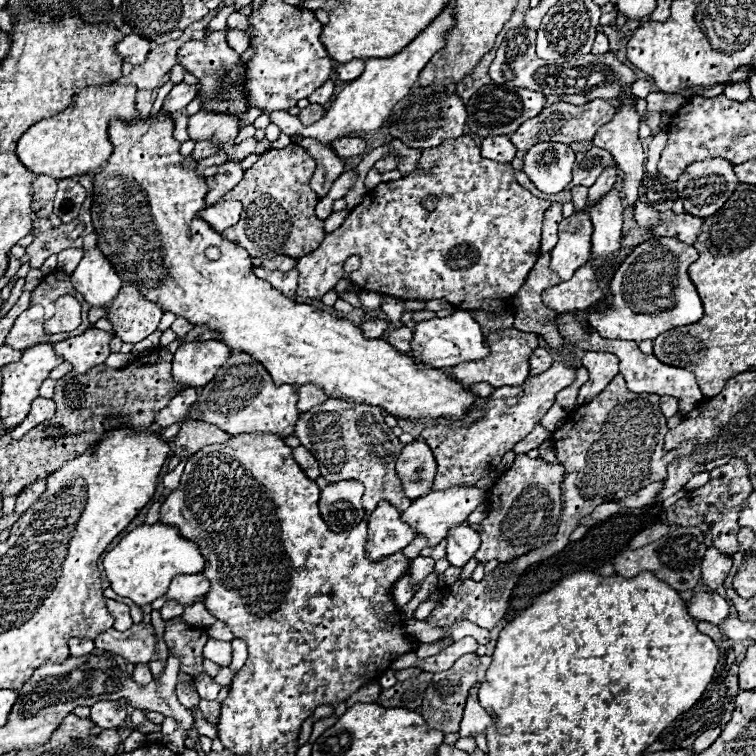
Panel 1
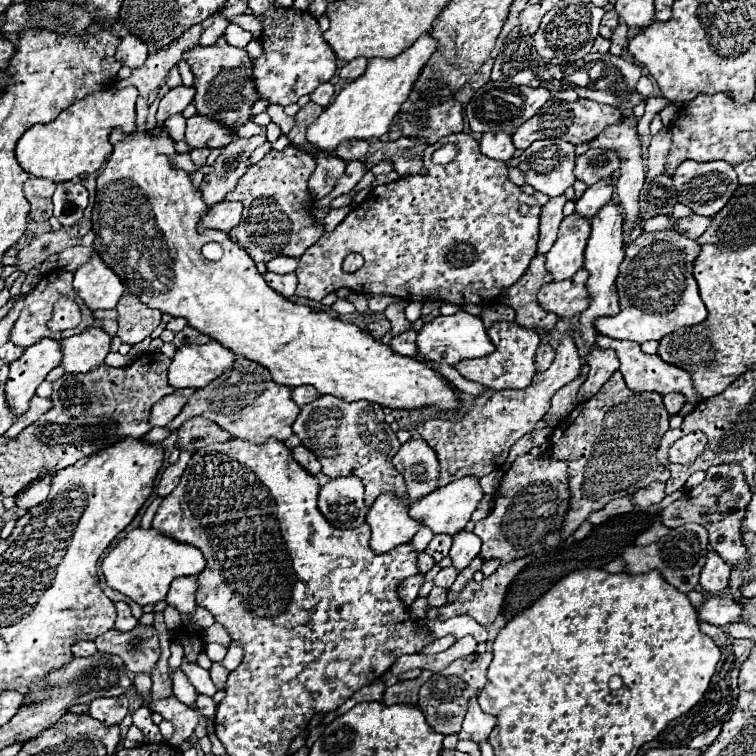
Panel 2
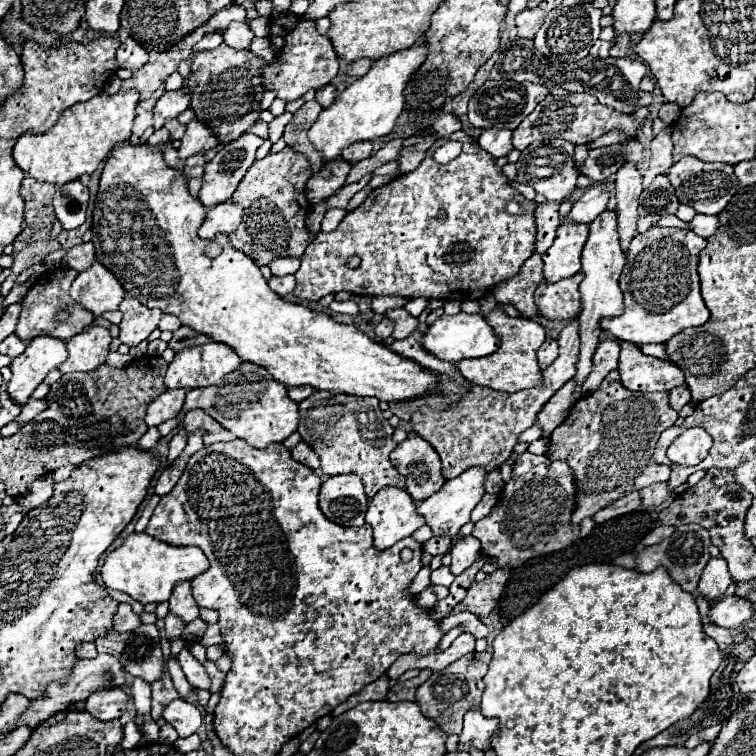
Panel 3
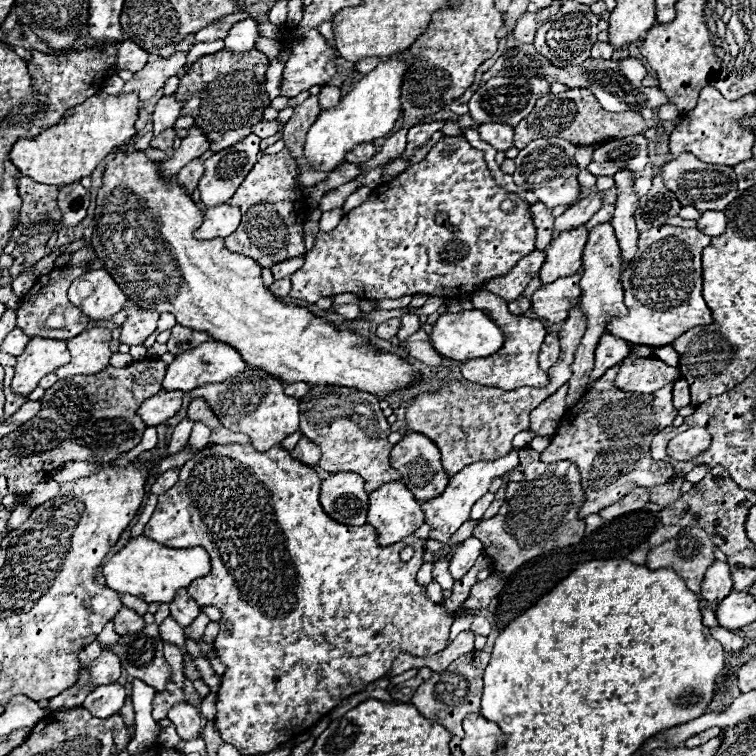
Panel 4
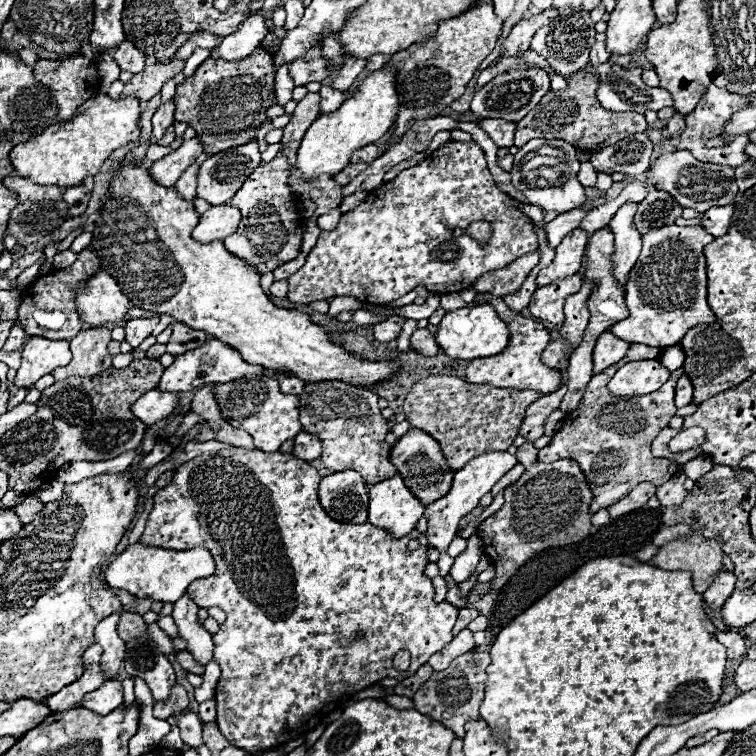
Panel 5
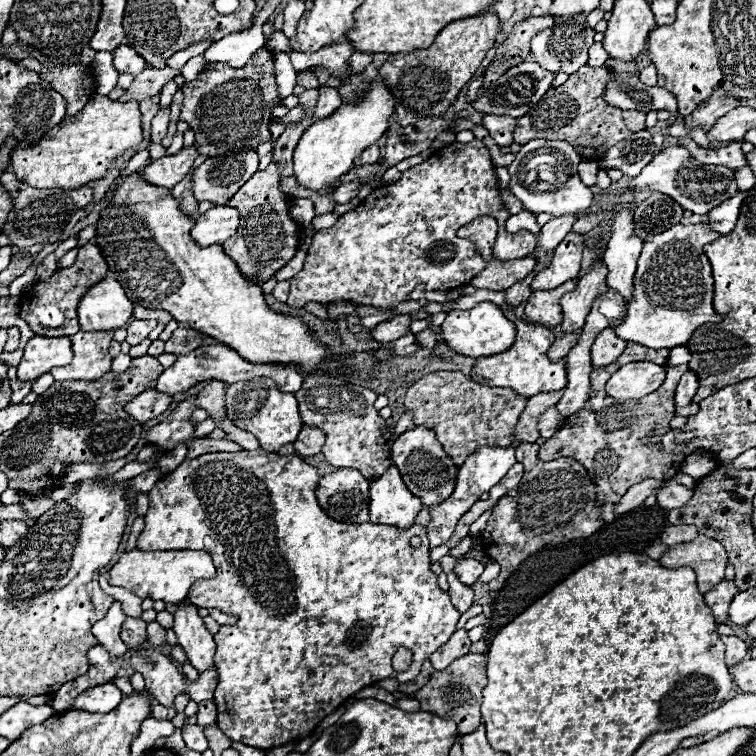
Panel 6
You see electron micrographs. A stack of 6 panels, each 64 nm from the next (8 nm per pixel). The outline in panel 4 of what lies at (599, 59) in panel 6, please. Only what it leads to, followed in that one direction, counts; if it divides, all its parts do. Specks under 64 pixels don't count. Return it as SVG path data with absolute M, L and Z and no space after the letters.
M596 42L594 46L592 46L592 58L602 58L602 60L610 60L610 56L612 56L612 46L608 46L606 42Z

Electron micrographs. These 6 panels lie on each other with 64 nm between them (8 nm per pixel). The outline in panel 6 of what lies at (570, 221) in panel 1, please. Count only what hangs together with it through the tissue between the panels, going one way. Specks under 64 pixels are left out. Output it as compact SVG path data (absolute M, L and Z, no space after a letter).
M570 232L554 250L552 264L534 276L530 288L536 290L554 290L556 286L578 276L580 260L582 260L582 234Z

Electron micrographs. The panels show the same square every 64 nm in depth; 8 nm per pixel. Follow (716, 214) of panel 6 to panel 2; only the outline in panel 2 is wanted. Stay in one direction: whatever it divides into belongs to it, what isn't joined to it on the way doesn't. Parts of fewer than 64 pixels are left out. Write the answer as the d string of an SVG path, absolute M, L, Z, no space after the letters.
M692 214L688 218L678 220L678 226L674 230L680 230L682 234L688 234L688 238L700 238L708 230L710 224L712 224L712 218L710 216Z

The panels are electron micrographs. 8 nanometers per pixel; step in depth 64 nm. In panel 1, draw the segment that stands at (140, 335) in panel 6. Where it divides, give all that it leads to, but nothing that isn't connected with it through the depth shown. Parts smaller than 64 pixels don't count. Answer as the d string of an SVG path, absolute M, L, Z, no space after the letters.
M122 286L116 302L108 306L108 320L114 326L114 336L128 344L138 344L150 336L162 314L164 310L140 296L136 286Z

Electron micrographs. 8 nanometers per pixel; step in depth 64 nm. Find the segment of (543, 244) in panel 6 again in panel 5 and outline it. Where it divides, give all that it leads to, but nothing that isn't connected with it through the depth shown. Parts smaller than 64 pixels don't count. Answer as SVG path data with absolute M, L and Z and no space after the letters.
M588 206L580 208L580 210L570 210L568 214L560 214L556 216L552 222L546 224L546 240L552 248L558 246L558 242L568 234L572 232L574 228L578 228L578 224L582 222L582 218L588 214Z

